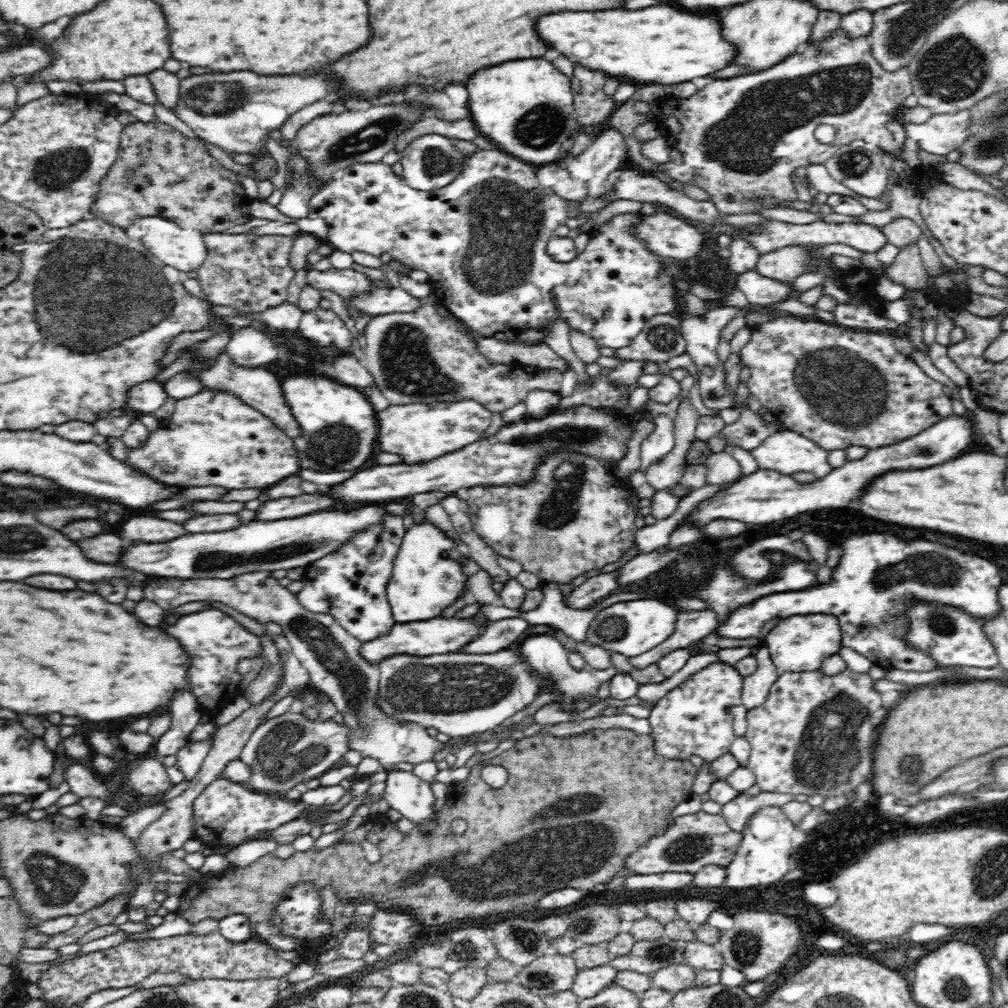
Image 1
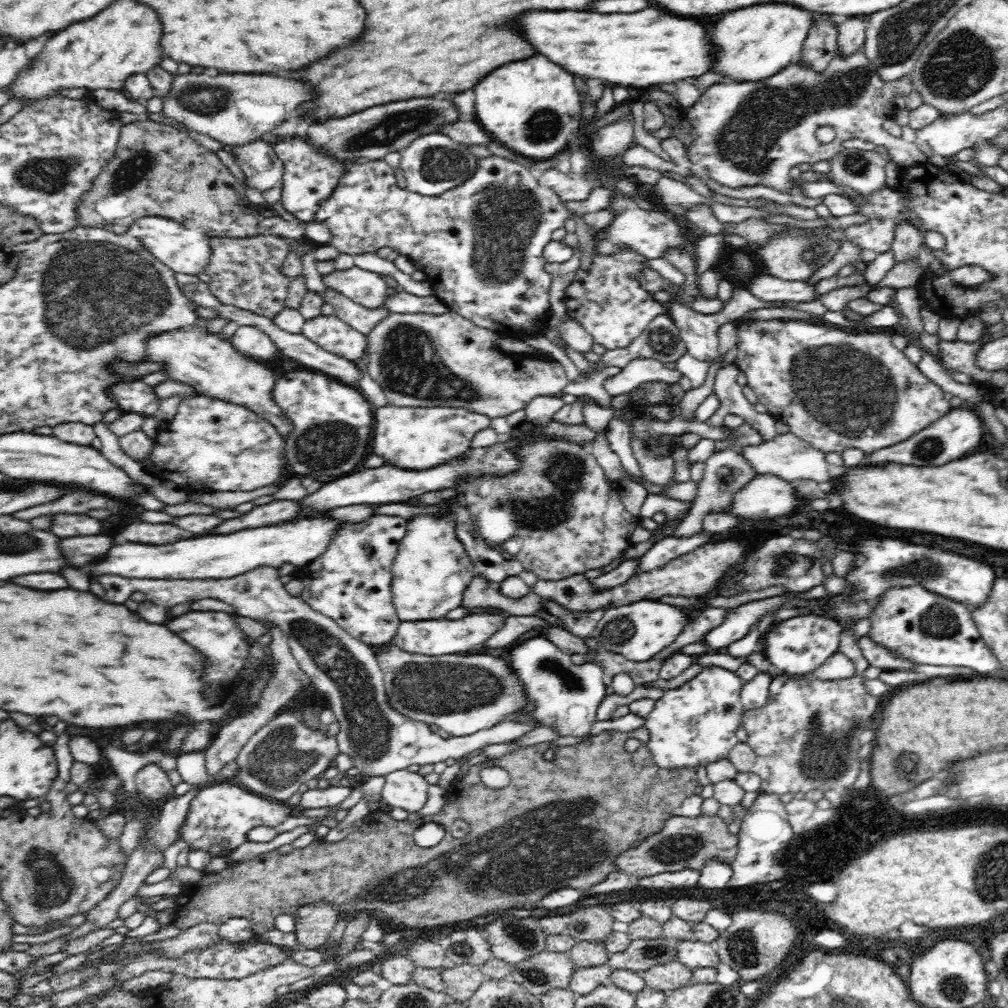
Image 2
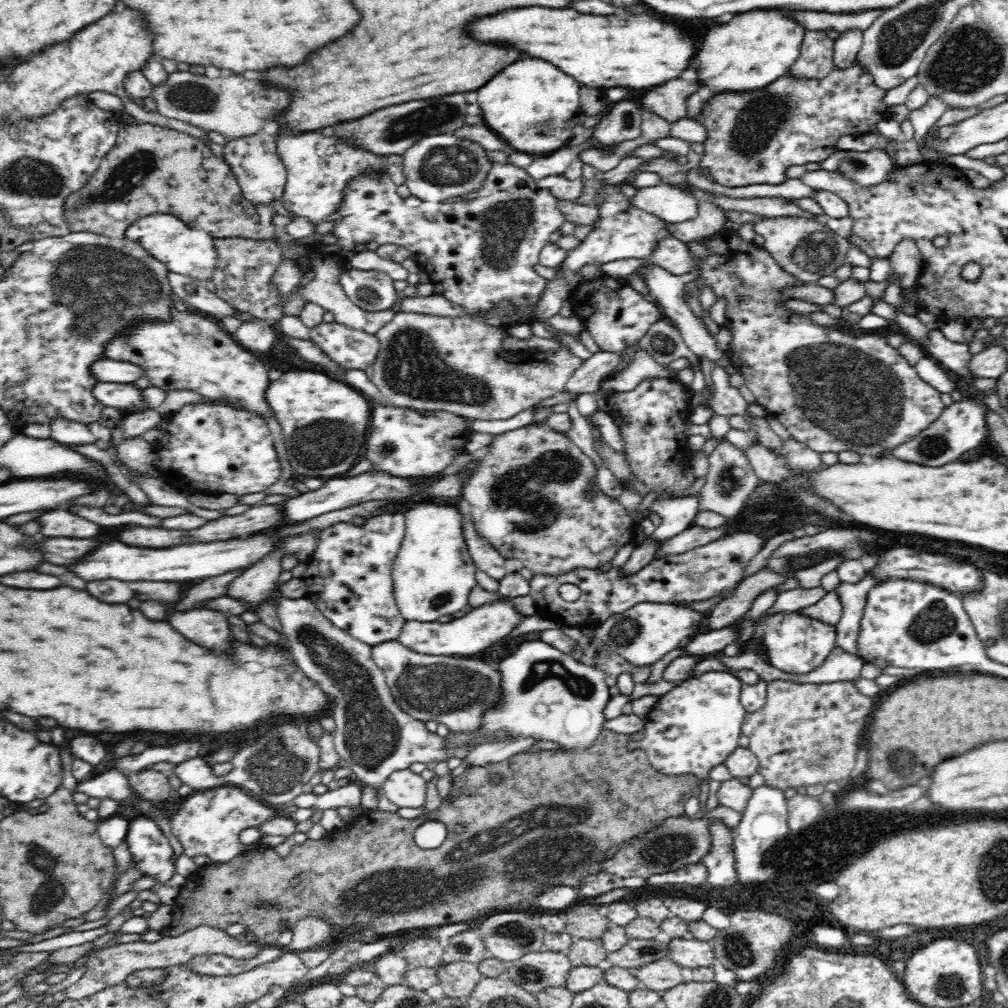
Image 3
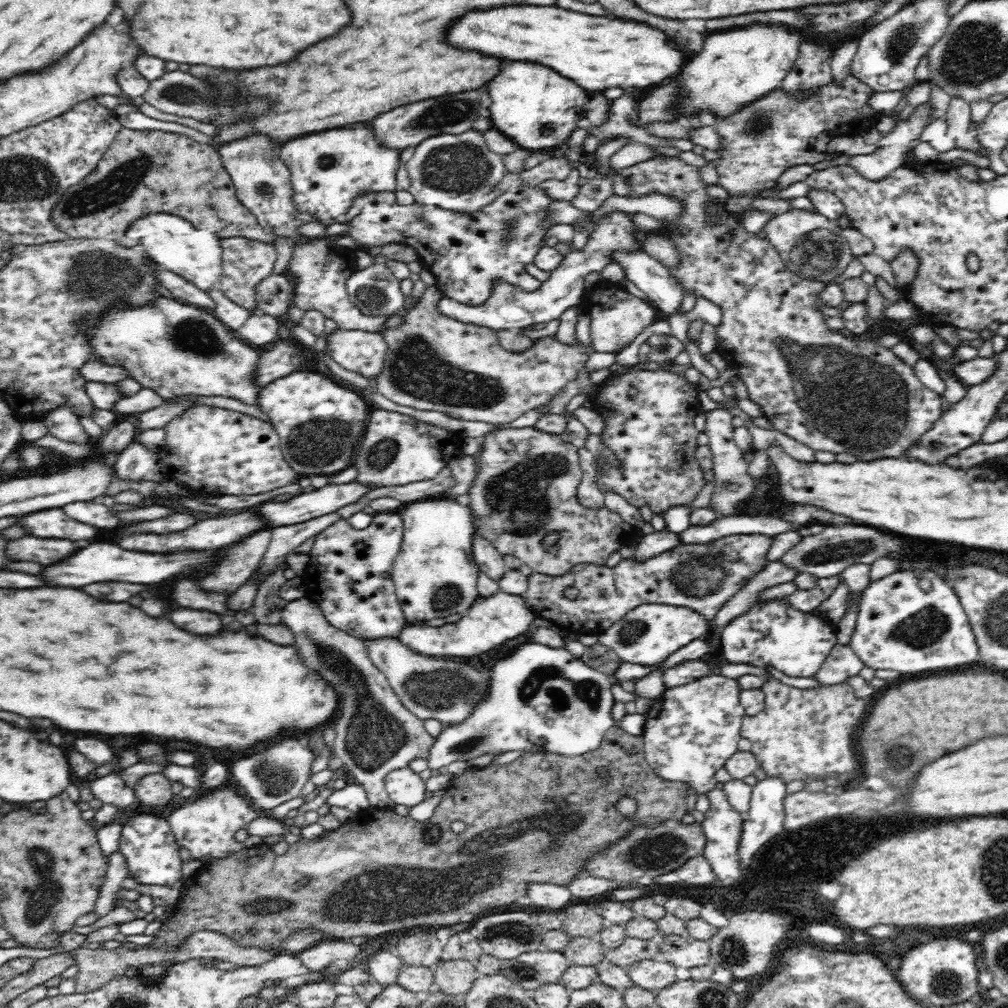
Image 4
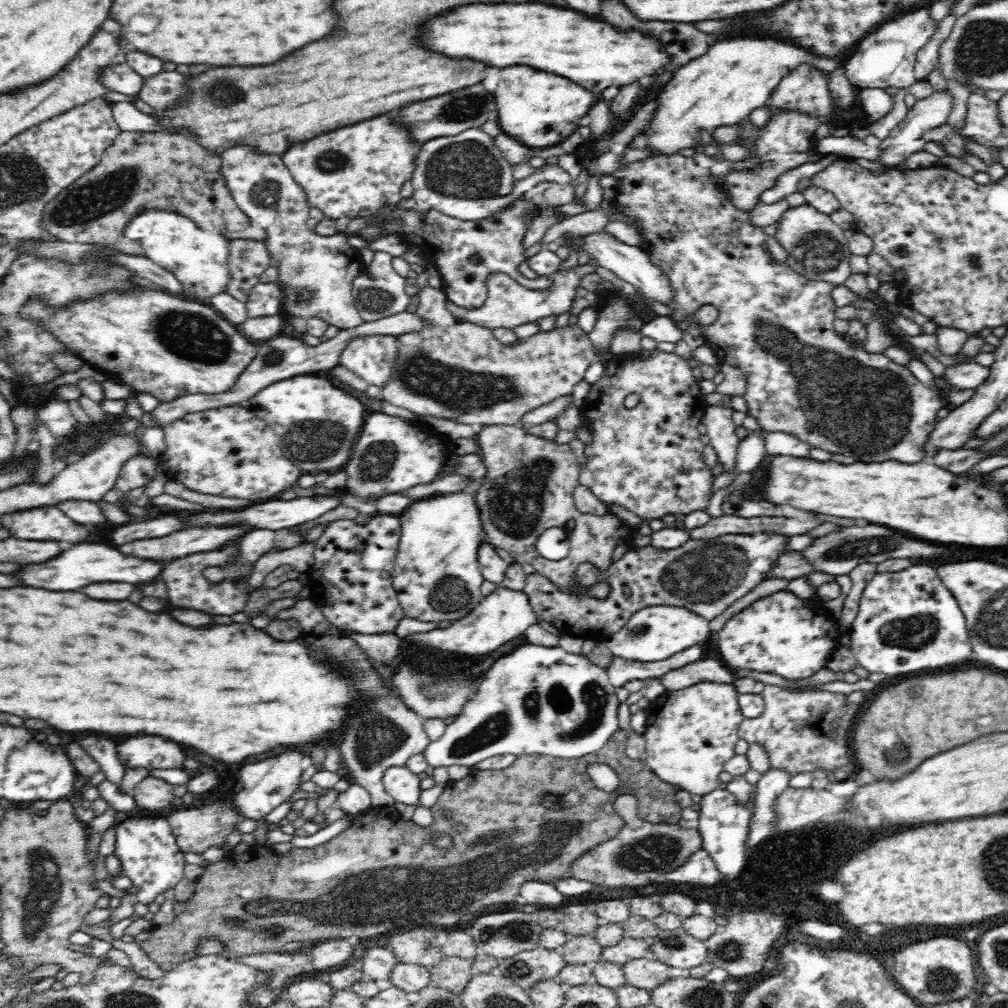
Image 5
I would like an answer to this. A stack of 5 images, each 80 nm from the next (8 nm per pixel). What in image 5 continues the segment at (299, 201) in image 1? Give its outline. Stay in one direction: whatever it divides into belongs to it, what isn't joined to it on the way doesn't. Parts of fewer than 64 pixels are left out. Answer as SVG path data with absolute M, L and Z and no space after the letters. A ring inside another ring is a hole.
M399 109L392 110L391 112L384 112L384 114L378 114L374 118L368 118L368 120L360 120L360 122L354 122L348 126L342 128L337 128L332 131L326 131L325 133L319 134L318 136L312 137L310 140L302 141L301 143L296 143L293 147L288 149L288 152L285 152L281 155L283 163L286 165L286 168L290 171L290 174L294 177L294 180L306 191L308 202L314 208L320 208L324 212L325 216L336 220L337 218L342 218L342 216L348 216L351 214L353 218L358 216L369 216L374 215L393 215L398 208L396 205L400 202L401 198L401 188L406 181L412 180L415 168L417 167L417 158L419 155L419 150L421 149L422 142L418 142L413 138L411 134L411 128L409 124L403 124L399 118L395 116L399 113Z

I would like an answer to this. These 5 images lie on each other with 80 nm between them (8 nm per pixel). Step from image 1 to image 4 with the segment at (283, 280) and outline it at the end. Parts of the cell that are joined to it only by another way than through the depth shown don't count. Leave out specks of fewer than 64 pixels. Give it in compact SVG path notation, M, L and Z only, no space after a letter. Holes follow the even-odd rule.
M224 236L221 240L223 273L218 282L218 289L225 294L228 299L238 306L247 309L250 314L254 314L255 303L258 301L256 294L263 280L270 276L274 261L276 260L276 250L273 242L252 239L246 236Z

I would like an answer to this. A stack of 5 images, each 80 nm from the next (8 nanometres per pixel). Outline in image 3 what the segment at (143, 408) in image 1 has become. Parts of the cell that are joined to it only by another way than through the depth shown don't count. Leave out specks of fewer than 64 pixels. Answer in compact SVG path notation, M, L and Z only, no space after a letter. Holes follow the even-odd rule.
M96 382L92 386L92 397L104 407L111 406L123 413L131 411L132 406L140 404L142 391L132 385L114 382Z

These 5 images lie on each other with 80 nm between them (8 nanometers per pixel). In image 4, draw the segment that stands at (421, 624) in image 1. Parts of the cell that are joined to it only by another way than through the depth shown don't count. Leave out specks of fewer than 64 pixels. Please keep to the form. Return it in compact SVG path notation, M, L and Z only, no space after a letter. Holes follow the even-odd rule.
M499 590L489 597L476 600L457 622L438 627L426 625L404 627L401 639L409 649L426 656L445 658L478 656L530 630L535 618L535 612L522 595L508 594Z

